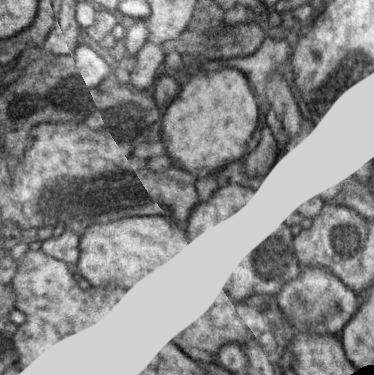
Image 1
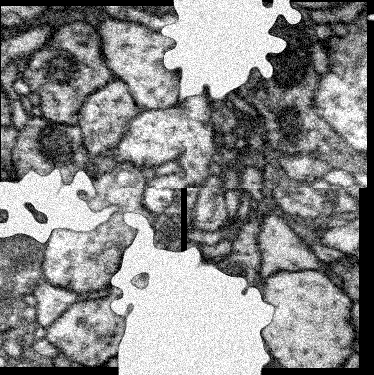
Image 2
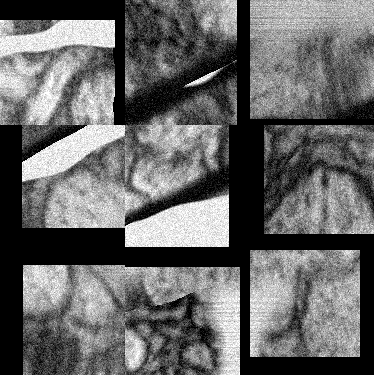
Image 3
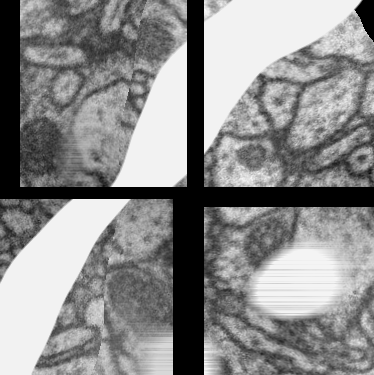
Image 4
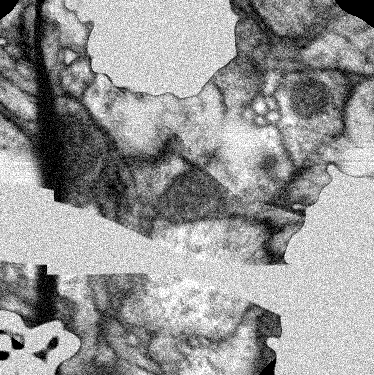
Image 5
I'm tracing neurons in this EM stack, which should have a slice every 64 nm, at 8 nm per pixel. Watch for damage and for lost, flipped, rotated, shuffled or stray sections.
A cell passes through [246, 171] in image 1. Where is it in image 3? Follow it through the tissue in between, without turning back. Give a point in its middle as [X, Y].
[6, 117]

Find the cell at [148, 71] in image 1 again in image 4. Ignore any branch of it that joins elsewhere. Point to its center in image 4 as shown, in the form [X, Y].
[16, 222]

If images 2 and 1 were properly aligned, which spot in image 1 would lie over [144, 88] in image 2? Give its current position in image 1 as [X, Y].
[360, 330]

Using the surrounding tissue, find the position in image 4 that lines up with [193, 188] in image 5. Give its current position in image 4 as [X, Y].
[267, 229]

